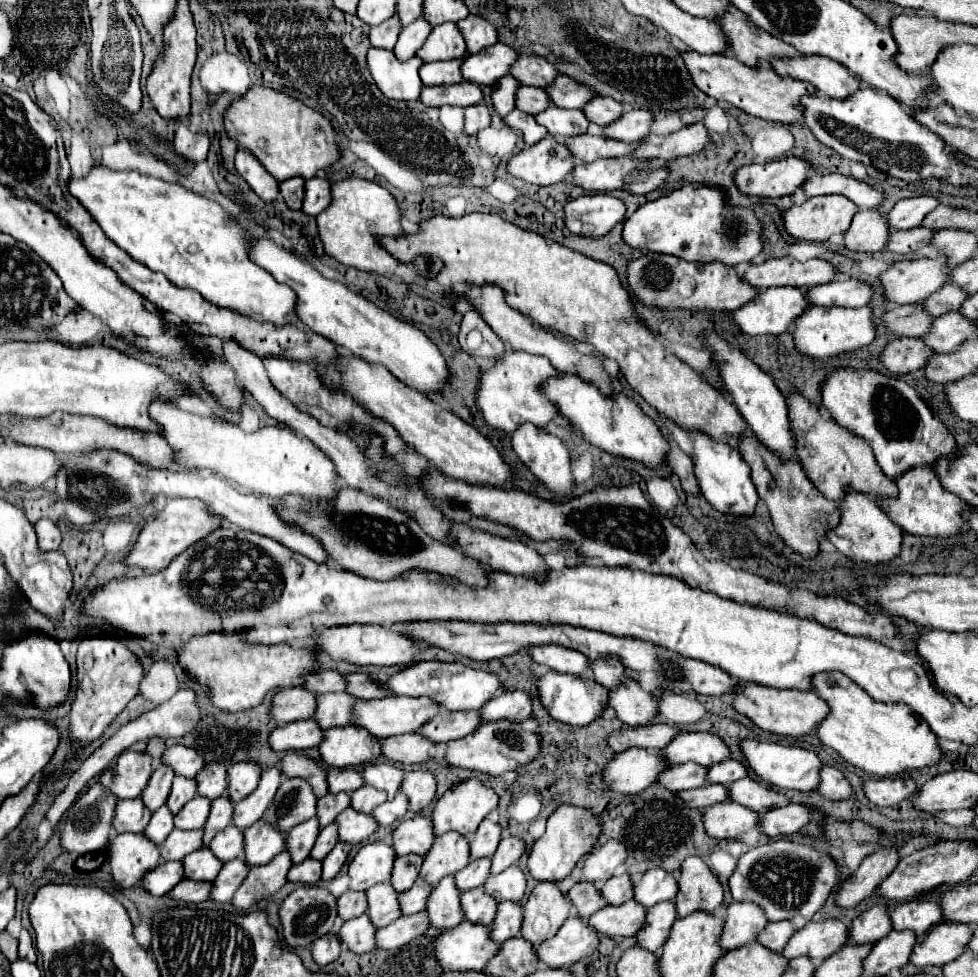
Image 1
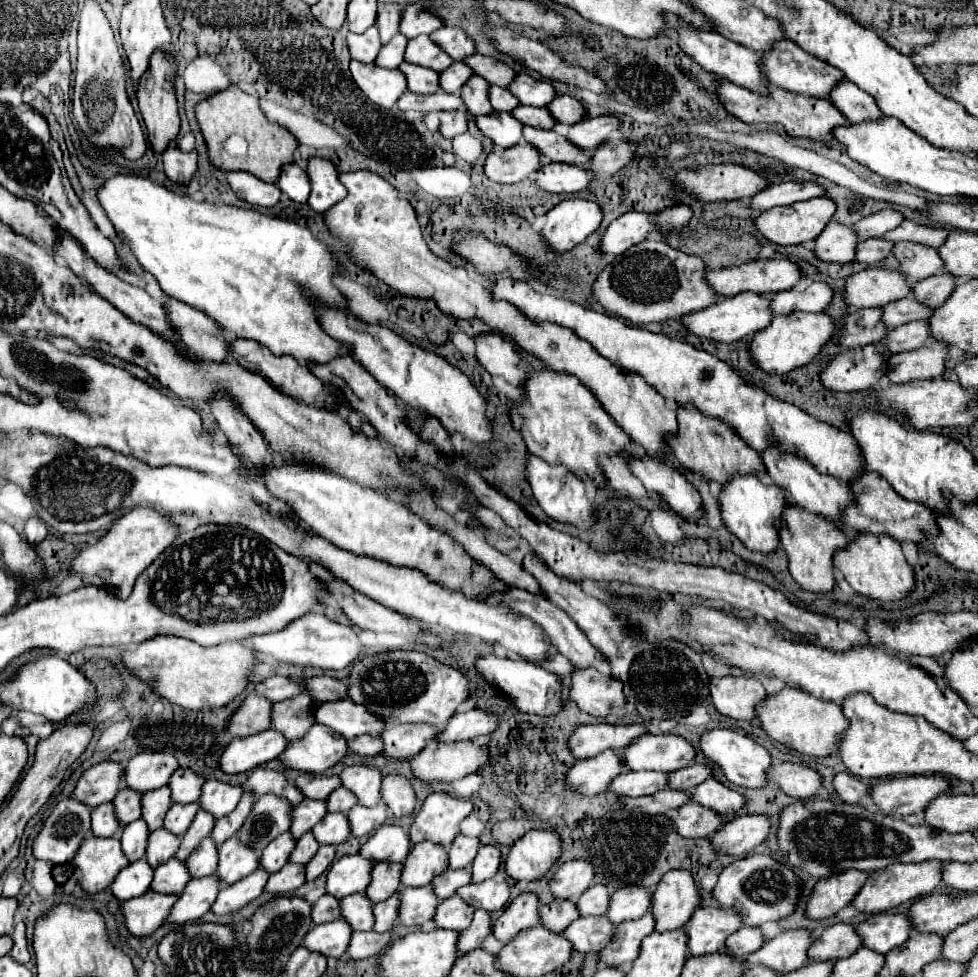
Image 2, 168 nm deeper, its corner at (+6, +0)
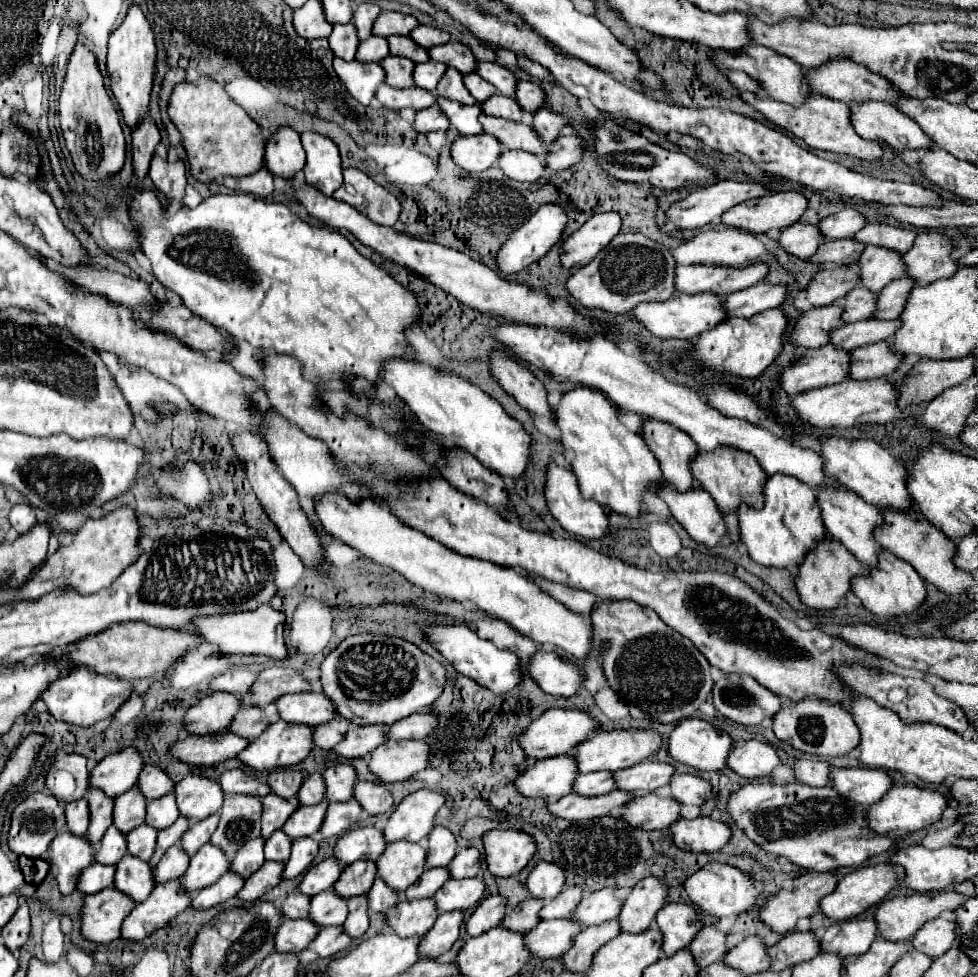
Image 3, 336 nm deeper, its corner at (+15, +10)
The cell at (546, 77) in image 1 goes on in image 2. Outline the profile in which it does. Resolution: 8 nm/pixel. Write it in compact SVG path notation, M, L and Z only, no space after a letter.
M473 53L471 57L463 59L463 63L469 65L473 69L473 73L483 77L489 85L507 87L509 79L513 79L513 75L515 75L515 71L509 65L499 63L493 57L485 57L485 55L479 55L479 53Z

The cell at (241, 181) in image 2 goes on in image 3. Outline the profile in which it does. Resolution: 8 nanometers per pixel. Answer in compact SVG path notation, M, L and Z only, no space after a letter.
M260 169L254 175L246 177L224 177L224 185L230 191L242 191L242 193L252 193L256 197L268 197L274 189L274 177L268 169Z

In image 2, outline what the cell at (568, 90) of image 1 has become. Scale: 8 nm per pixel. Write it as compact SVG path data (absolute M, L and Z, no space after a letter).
M525 73L515 75L515 79L507 89L519 99L521 105L533 105L533 107L545 107L545 103L549 103L549 99L557 95L551 83L543 79L533 79L531 75Z

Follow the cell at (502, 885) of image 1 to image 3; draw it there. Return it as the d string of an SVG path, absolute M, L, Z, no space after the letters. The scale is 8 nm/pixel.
M480 877L472 879L448 879L434 895L436 907L440 913L454 911L454 909L470 909L476 907L476 903L484 895L484 881Z

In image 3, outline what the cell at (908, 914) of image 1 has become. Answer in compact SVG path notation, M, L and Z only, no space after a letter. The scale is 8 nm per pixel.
M848 919L830 925L820 937L820 945L822 951L850 957L868 951L876 939L878 933L874 919Z

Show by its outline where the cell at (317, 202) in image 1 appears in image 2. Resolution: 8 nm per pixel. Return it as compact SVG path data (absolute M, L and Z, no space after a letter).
M309 157L307 159L307 173L311 179L311 195L309 205L317 213L325 213L329 207L345 199L347 189L339 181L339 169L333 161L325 157Z

